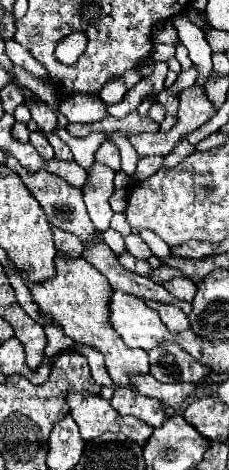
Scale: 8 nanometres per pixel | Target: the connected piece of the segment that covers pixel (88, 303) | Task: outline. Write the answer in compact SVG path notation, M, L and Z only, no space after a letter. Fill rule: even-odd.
M57 254L55 256L55 276L53 278L49 278L49 280L45 280L45 282L39 282L39 284L33 284L33 282L27 282L27 280L23 280L25 284L27 284L27 288L31 290L31 294L33 294L33 300L37 302L37 306L41 308L41 312L45 312L45 314L49 314L51 318L53 318L53 322L57 322L59 326L61 326L61 330L65 332L65 336L69 336L71 340L75 340L75 342L83 342L83 344L89 344L89 346L95 346L103 356L105 356L105 366L107 366L107 372L109 372L109 376L111 376L111 380L117 384L117 386L129 386L129 380L127 380L127 374L131 374L131 372L149 372L149 362L147 362L147 352L145 350L133 350L133 348L129 348L129 346L125 346L125 342L121 340L121 336L109 326L109 320L107 320L107 316L109 316L109 310L107 310L107 302L109 302L109 298L111 298L111 286L109 286L109 282L107 282L107 278L103 276L103 274L99 274L83 256L79 256L79 258L69 258L67 254Z

